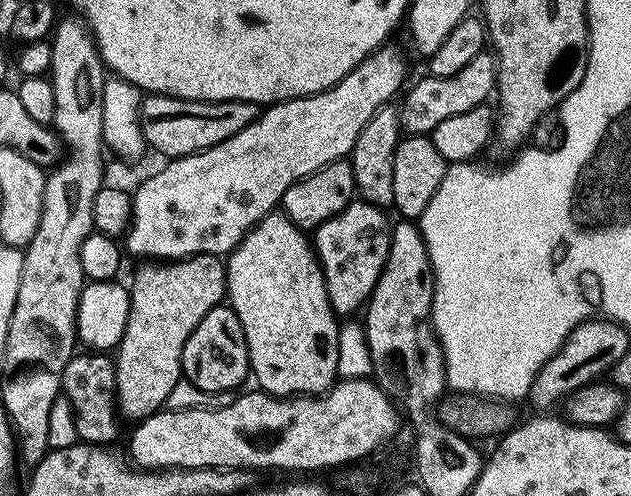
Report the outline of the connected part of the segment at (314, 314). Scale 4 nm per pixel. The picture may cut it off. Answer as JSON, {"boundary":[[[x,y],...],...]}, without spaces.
{"boundary":[[[283,213],[265,215],[251,231],[245,235],[242,242],[227,256],[226,259],[226,299],[238,321],[242,321],[242,329],[246,333],[246,345],[248,346],[248,366],[251,378],[256,378],[255,386],[267,395],[277,397],[315,397],[324,394],[333,383],[337,382],[342,356],[340,356],[340,327],[338,316],[332,309],[332,302],[328,299],[328,290],[324,280],[324,270],[320,267],[320,260],[316,257],[314,243],[311,238],[290,217]]]}

